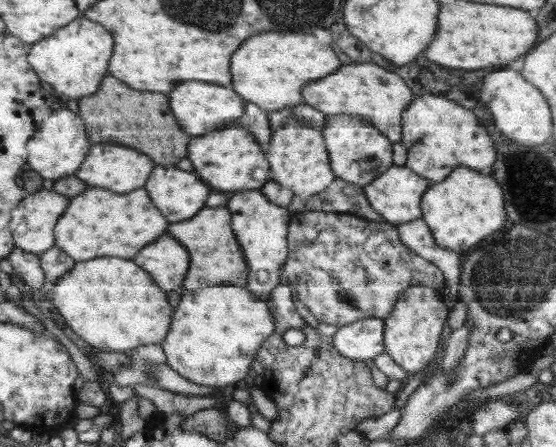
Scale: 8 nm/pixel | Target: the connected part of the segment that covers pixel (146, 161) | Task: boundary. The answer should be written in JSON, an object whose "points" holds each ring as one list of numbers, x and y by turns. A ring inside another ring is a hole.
{"points":[[98,144,98,146,94,146,94,152,90,154,90,160,86,160,86,164,82,166,82,172,78,172,78,178,90,182,92,186,102,186,102,188,110,188,114,192,128,194,128,192,134,192,134,190,146,186,154,168,157,168,156,164,157,162,152,160,150,156,142,154,135,148]]}

